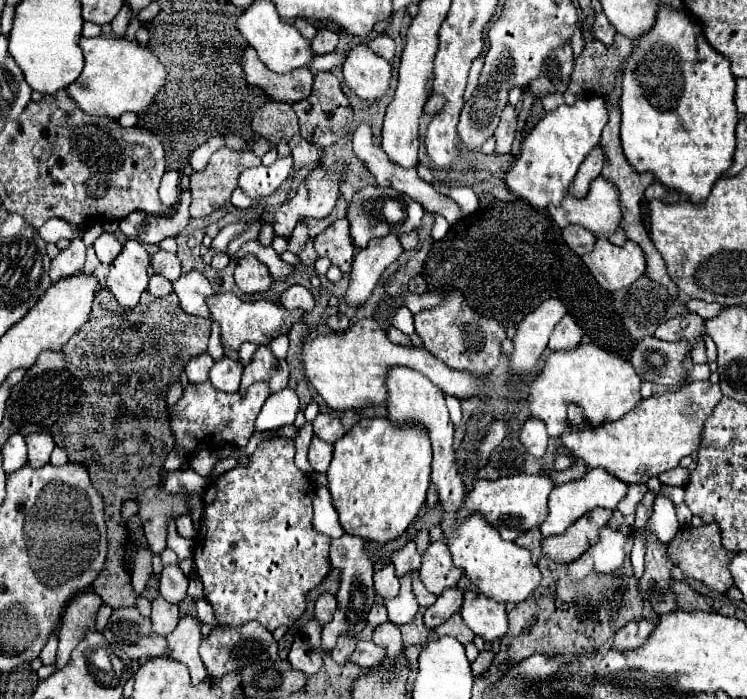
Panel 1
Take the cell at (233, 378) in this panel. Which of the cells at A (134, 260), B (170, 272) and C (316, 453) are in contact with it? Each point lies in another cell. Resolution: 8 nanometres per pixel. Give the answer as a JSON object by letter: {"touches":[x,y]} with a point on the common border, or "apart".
{"A":"apart","B":"apart","C":"apart"}

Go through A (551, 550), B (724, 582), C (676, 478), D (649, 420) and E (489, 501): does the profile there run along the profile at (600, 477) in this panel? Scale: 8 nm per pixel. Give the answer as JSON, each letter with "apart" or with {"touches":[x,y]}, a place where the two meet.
{"A":{"touches":[575,521]},"B":"apart","C":"apart","D":{"touches":[610,474]},"E":{"touches":[547,506]}}

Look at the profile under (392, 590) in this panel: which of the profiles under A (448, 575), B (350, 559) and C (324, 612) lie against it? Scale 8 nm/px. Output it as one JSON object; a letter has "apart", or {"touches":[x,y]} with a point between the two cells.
{"A":"apart","B":{"touches":[373,586]},"C":"apart"}

